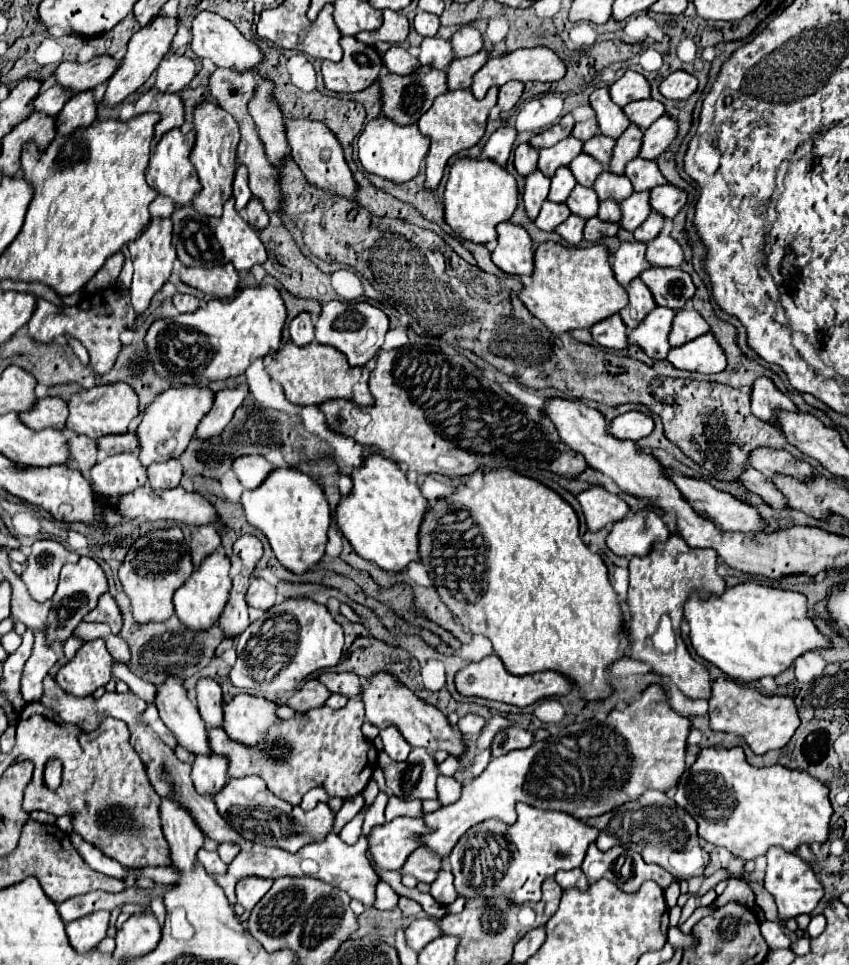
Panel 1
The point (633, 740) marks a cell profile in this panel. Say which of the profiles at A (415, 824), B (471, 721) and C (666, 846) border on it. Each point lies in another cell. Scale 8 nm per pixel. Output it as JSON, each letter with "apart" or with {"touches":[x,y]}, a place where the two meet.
{"A":{"touches":[422,833]},"B":"apart","C":{"touches":[625,803]}}

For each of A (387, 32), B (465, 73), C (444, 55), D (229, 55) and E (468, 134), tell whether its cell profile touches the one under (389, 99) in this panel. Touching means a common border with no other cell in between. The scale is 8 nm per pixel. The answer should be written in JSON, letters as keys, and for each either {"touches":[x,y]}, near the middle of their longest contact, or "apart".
{"A":"apart","B":{"touches":[446,80]},"C":{"touches":[432,67]},"D":"apart","E":{"touches":[431,105]}}

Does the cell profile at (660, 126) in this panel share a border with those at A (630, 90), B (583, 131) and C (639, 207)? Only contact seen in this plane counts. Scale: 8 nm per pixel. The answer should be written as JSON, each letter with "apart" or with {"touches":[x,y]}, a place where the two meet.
{"A":"apart","B":"apart","C":"apart"}

